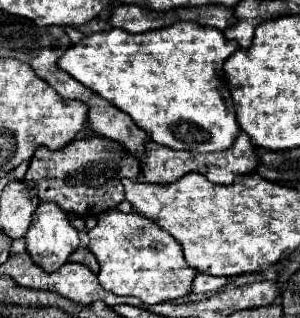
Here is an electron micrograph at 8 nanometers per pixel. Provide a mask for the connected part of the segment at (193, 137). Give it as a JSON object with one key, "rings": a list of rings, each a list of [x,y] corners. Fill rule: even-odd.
{"rings":[[[180,22],[160,30],[150,30],[144,34],[130,34],[122,28],[96,32],[72,44],[56,64],[80,84],[124,110],[156,144],[170,146],[172,150],[192,150],[204,154],[226,150],[240,134],[240,126],[232,106],[220,92],[222,64],[232,52],[238,50],[238,46],[226,40],[220,30],[200,26],[198,22]]]}

